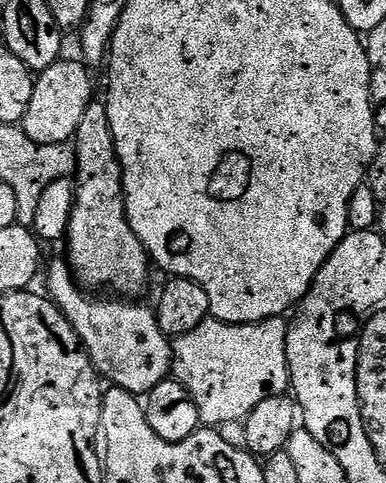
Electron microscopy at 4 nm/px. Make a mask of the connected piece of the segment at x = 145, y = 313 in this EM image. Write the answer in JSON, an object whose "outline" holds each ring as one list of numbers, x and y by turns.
{"outline":[[60,259,54,260,49,267,47,264,47,298,64,314,66,321,70,321,101,377,111,386,126,389,131,395,147,397,172,373,172,343,169,336,162,333,155,310,151,306,143,307,140,301,129,301,124,297,95,299,92,296,95,294,89,293,78,282,71,266]]}

